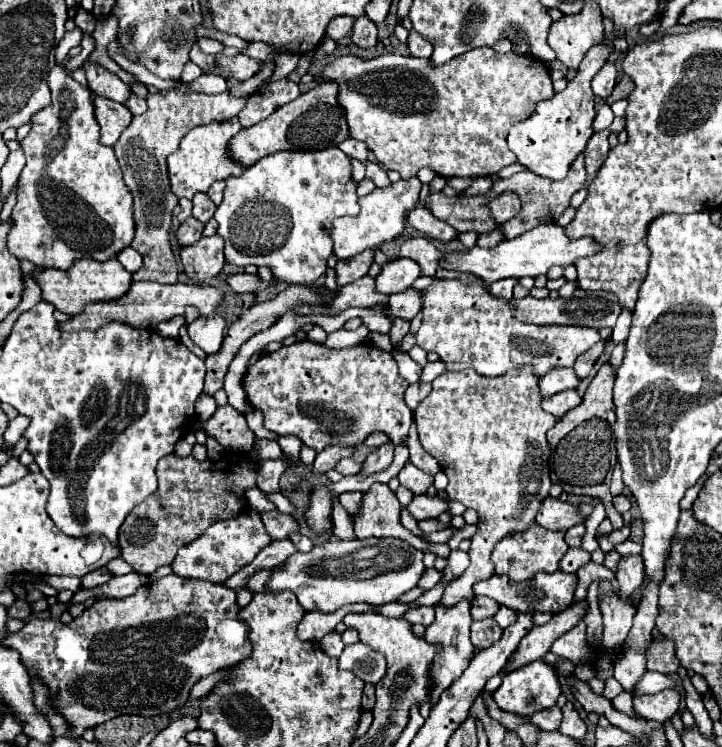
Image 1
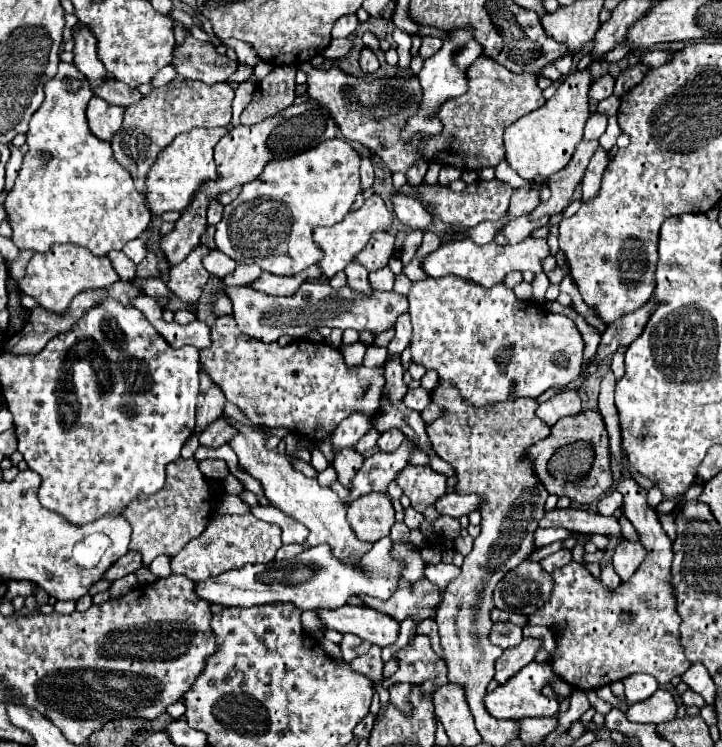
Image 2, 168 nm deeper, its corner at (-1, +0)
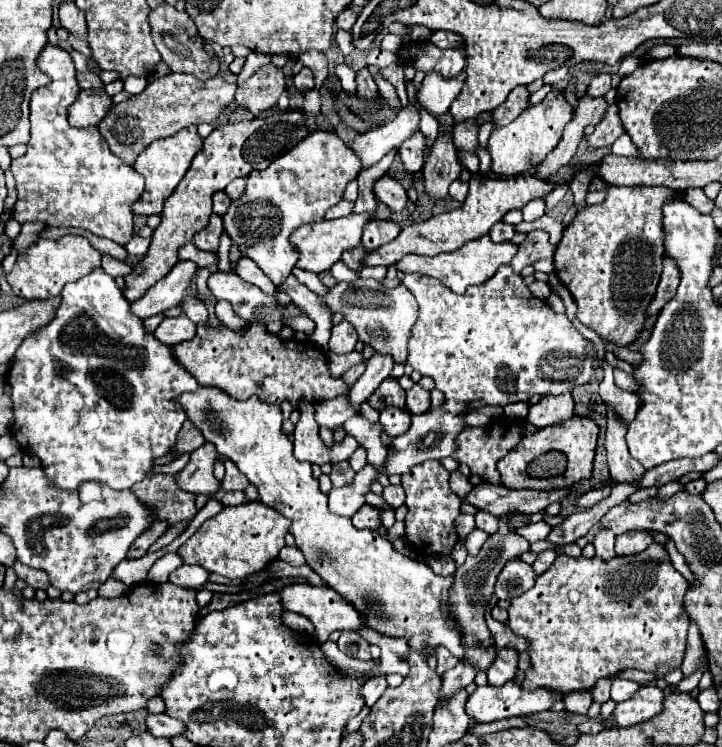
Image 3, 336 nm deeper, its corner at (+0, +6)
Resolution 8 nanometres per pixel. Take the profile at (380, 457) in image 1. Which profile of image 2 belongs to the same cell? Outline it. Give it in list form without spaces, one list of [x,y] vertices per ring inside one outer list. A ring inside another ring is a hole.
[[[388,429],[386,433],[380,435],[378,447],[380,447],[382,451],[394,451],[394,449],[400,447],[400,443],[402,443],[404,439],[406,439],[406,437],[402,435],[402,431],[398,431],[398,429]]]

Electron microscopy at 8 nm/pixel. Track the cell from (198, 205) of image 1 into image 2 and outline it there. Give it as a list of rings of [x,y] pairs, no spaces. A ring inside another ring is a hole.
[[[212,201],[212,203],[208,205],[208,225],[216,225],[216,223],[220,223],[220,219],[222,219],[222,211],[224,211],[224,205],[220,205],[218,201]]]

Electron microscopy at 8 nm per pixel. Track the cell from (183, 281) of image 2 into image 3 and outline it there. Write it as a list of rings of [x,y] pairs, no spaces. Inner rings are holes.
[[[179,261],[161,281],[157,281],[141,299],[133,305],[133,315],[147,319],[151,315],[163,313],[169,307],[175,307],[185,297],[191,281],[195,279],[199,265],[193,261]]]

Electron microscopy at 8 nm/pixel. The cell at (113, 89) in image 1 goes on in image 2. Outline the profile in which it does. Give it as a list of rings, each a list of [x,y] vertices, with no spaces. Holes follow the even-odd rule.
[[[82,23],[74,25],[74,65],[86,75],[90,85],[100,85],[104,83],[106,69],[102,69],[102,63],[96,55],[96,39],[90,33],[90,29]]]

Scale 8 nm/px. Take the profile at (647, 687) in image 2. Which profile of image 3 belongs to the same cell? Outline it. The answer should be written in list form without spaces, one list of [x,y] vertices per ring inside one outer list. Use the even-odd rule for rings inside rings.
[[[613,679],[613,687],[611,687],[611,699],[613,701],[625,701],[629,699],[641,685],[637,681],[629,681],[629,679]]]

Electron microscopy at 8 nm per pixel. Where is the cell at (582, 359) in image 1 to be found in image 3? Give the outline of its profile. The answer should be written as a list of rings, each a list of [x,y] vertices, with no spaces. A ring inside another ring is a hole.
[[[665,257],[665,263],[663,263],[663,273],[661,273],[661,283],[655,291],[655,297],[653,301],[649,303],[647,311],[645,311],[645,317],[651,317],[651,315],[657,315],[661,311],[661,307],[673,297],[673,293],[677,291],[677,267],[673,265],[673,261],[669,261]]]

